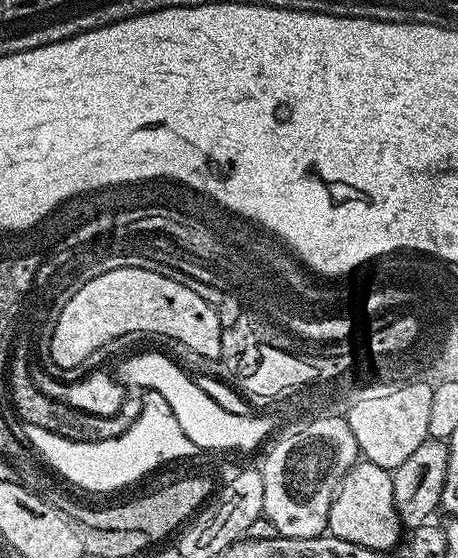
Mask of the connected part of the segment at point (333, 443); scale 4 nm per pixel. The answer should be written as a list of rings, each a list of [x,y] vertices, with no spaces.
[[[344,417],[320,418],[297,433],[289,433],[281,441],[272,445],[273,449],[264,457],[262,483],[264,484],[263,516],[274,523],[277,534],[294,539],[310,539],[321,536],[328,528],[330,503],[334,503],[336,492],[340,490],[342,479],[361,460],[358,439],[350,431]]]

